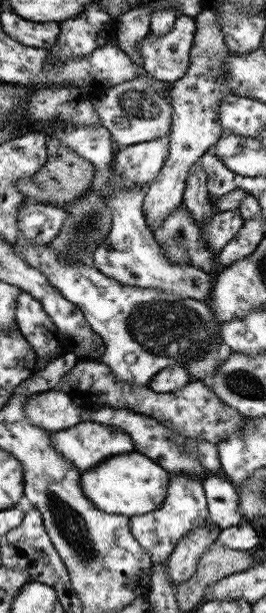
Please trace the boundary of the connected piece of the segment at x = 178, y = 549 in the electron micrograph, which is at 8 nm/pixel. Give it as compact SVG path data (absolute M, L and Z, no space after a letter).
M206 524L190 530L179 539L170 557L165 561L168 578L173 587L189 580L197 570L200 558L217 541L222 528Z

